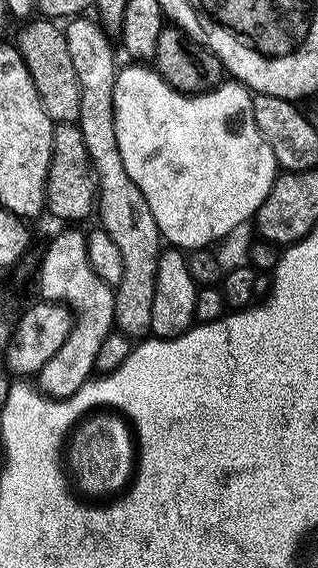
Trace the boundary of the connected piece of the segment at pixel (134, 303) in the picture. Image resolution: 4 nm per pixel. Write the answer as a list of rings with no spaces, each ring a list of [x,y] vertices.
[[[118,152],[94,155],[95,176],[99,179],[99,197],[97,199],[97,218],[100,218],[101,228],[113,236],[113,244],[125,256],[125,276],[115,290],[115,324],[118,333],[130,338],[132,343],[138,344],[152,337],[153,328],[153,300],[157,296],[159,283],[159,260],[165,249],[163,236],[157,228],[157,220],[153,220],[153,211],[149,209],[149,200],[141,196],[141,188],[133,184],[129,172],[125,172],[125,160],[121,160]]]

